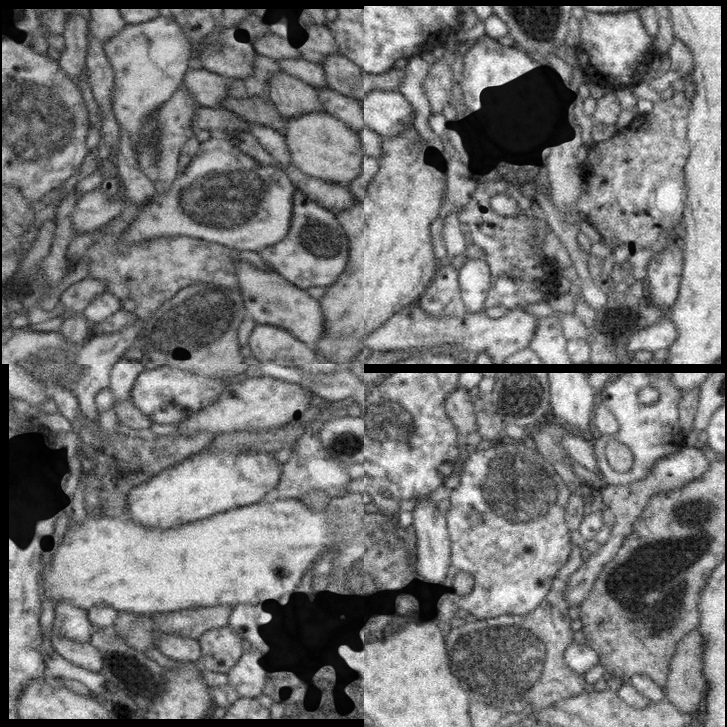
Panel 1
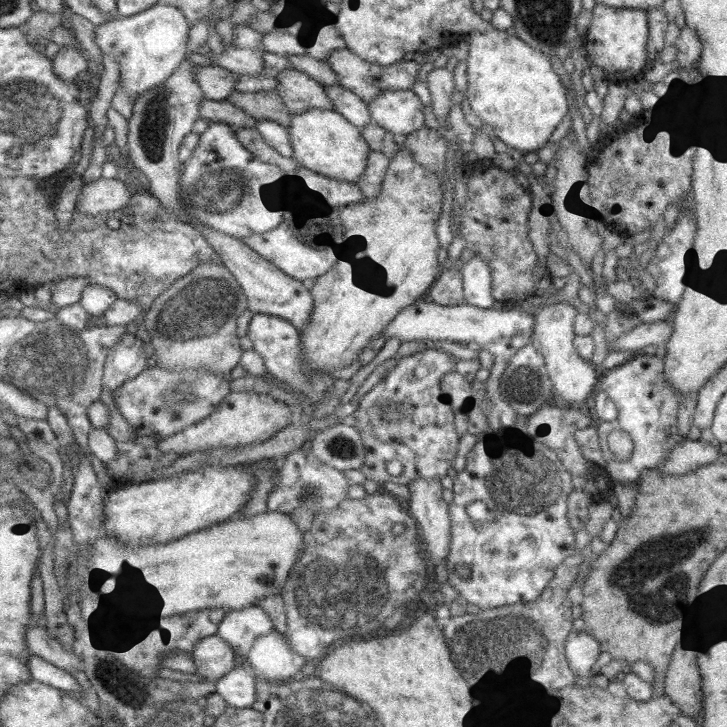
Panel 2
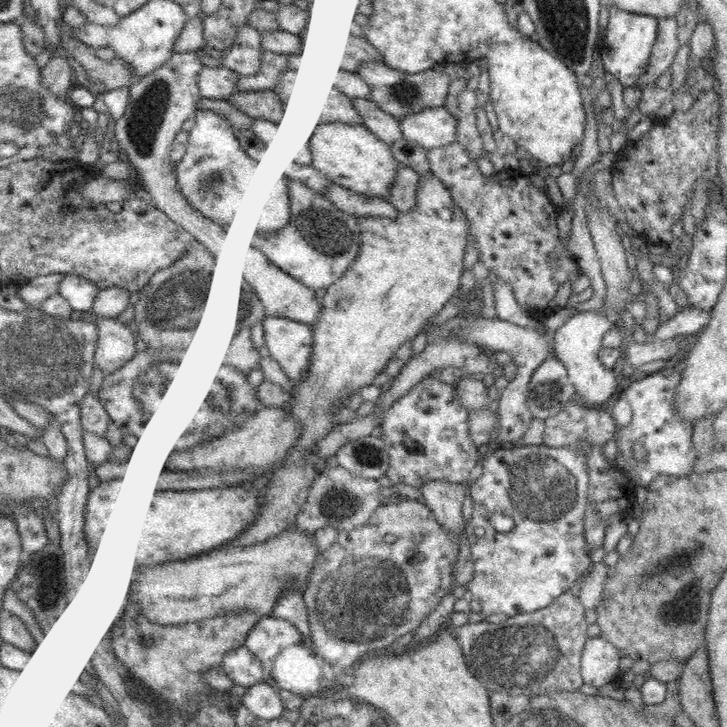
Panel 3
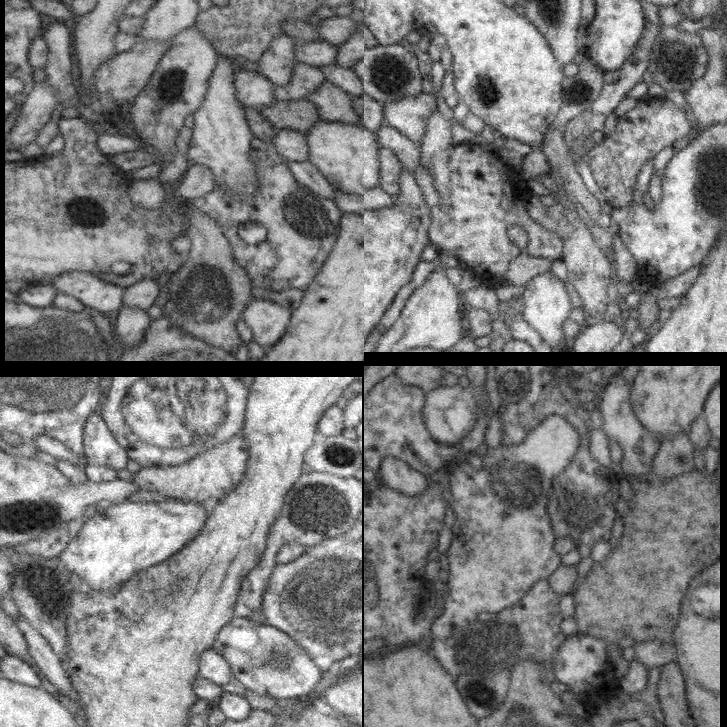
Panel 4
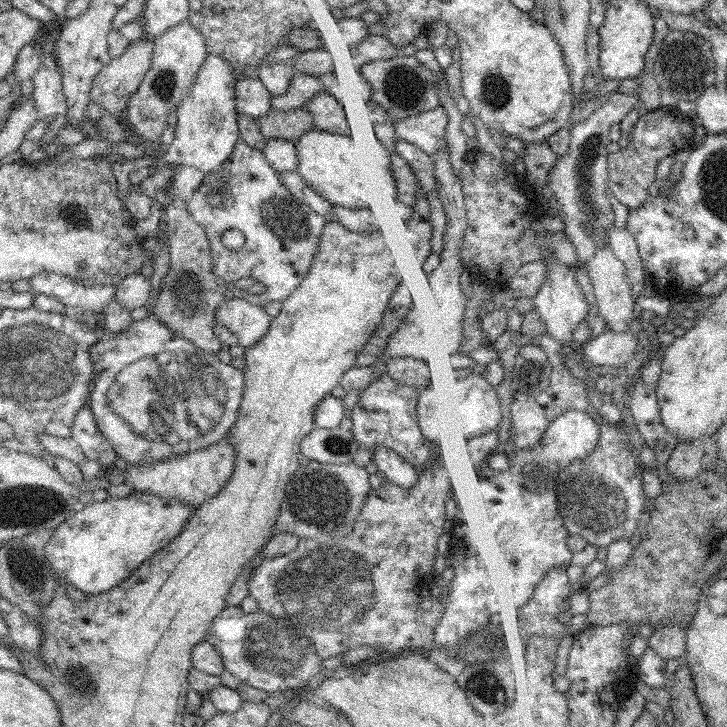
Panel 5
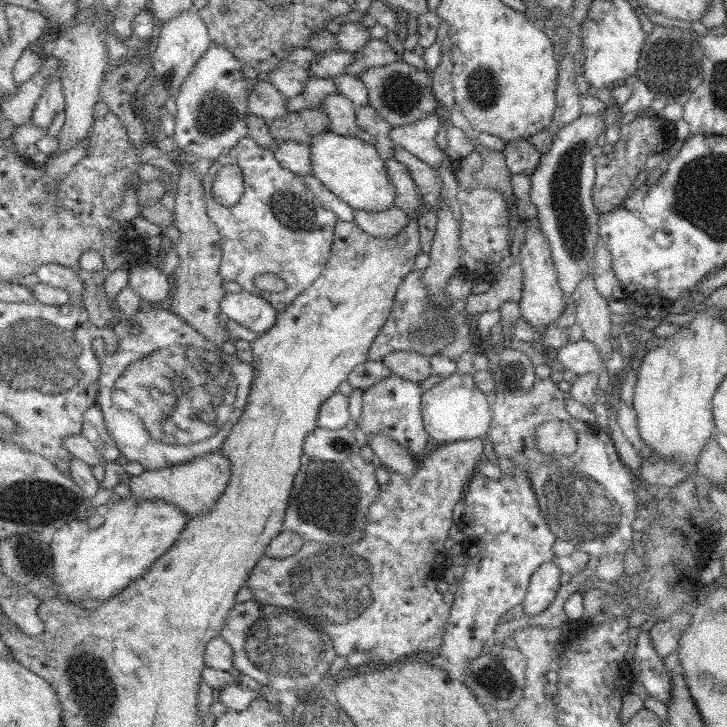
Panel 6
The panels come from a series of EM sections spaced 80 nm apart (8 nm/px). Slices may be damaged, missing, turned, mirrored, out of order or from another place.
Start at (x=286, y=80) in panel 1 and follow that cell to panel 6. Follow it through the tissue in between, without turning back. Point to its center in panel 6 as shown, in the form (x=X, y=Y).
(x=343, y=112)

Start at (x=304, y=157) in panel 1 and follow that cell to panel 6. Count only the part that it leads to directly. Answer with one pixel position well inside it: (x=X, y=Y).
(x=355, y=170)

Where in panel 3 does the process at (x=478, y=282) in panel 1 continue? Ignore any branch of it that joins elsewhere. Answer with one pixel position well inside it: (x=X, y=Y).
(x=507, y=310)

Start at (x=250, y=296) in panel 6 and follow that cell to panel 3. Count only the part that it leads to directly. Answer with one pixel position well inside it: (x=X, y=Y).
(x=289, y=342)

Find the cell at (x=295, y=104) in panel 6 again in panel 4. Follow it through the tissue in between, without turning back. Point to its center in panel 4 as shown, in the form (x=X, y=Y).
(x=306, y=78)

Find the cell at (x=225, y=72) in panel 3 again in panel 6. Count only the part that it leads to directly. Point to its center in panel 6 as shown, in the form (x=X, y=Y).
(x=265, y=101)

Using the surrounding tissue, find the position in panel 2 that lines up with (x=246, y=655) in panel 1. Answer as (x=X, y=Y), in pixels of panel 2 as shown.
(x=237, y=663)

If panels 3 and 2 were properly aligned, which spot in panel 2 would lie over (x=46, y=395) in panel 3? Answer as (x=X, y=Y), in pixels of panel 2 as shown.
(x=54, y=399)

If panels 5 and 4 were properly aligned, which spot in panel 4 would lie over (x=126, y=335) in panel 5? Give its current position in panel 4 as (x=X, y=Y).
(x=141, y=329)

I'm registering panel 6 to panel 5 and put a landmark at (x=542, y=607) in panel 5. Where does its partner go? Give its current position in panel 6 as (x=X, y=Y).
(x=536, y=609)

